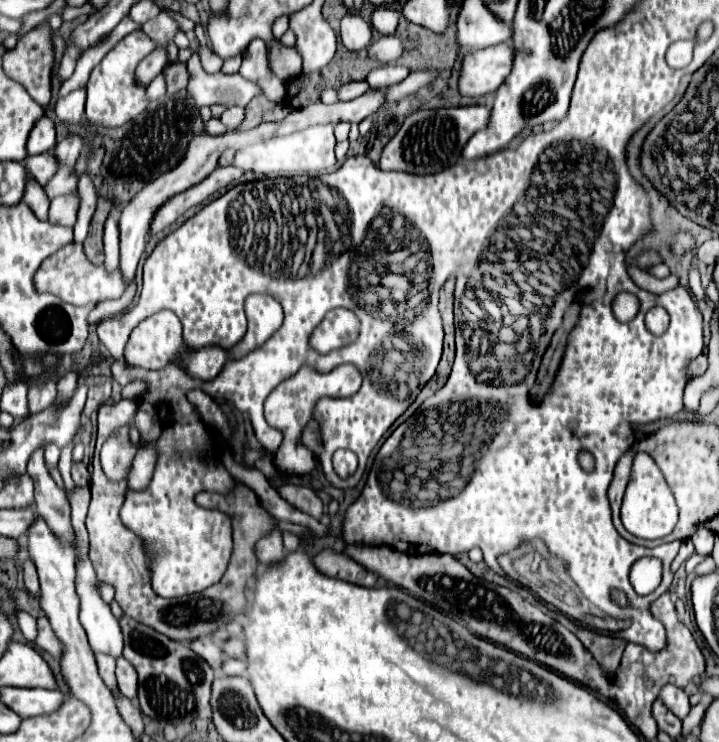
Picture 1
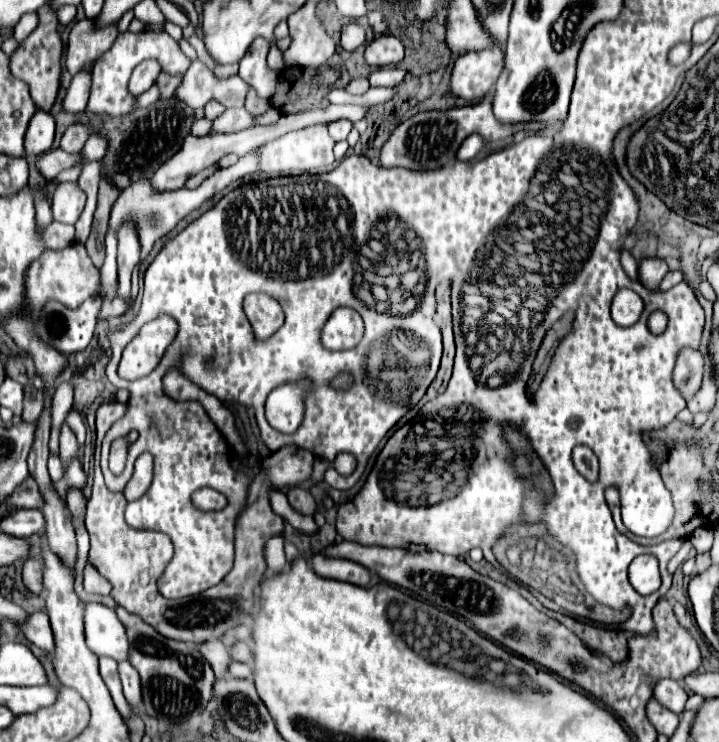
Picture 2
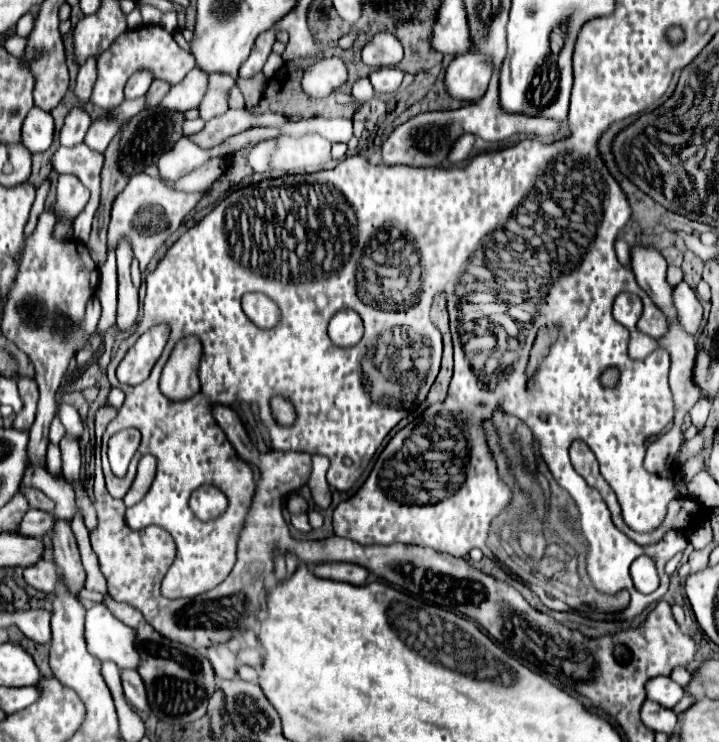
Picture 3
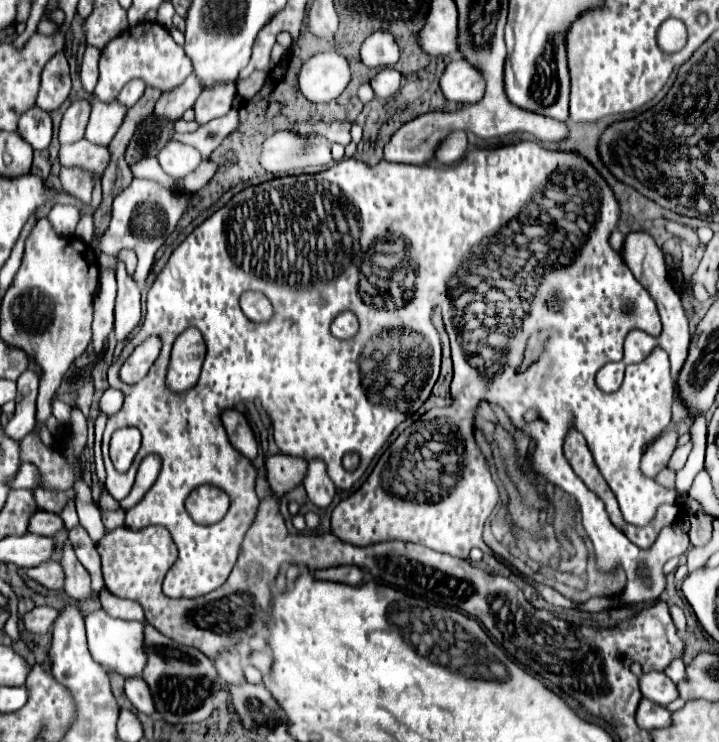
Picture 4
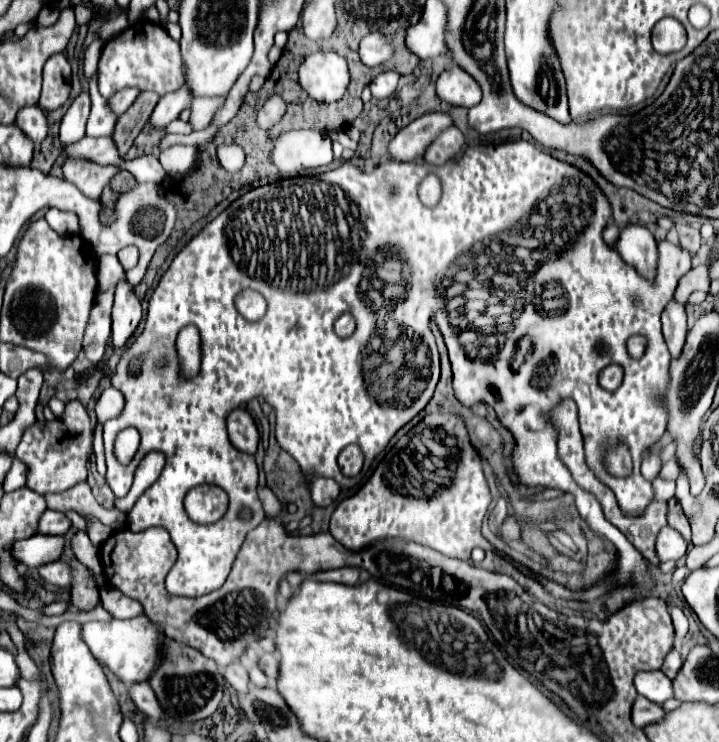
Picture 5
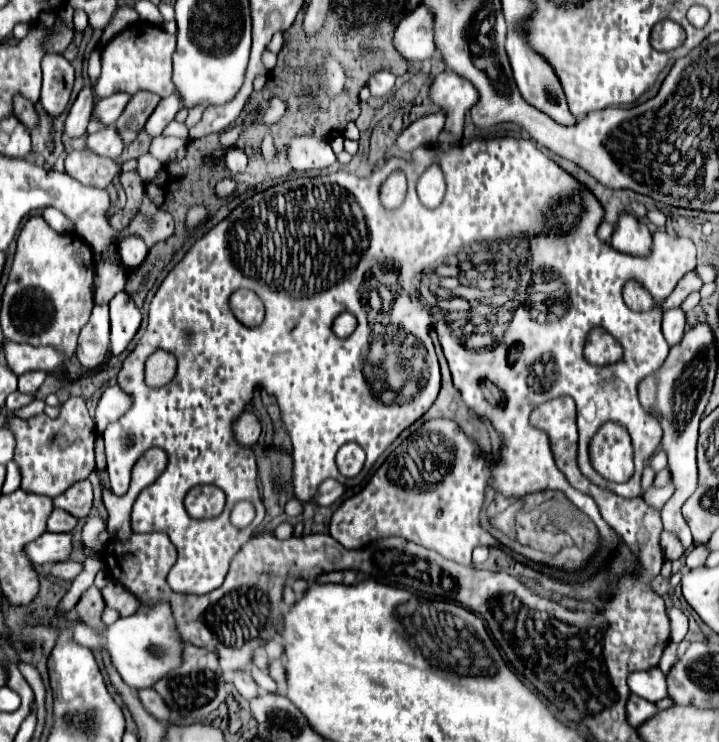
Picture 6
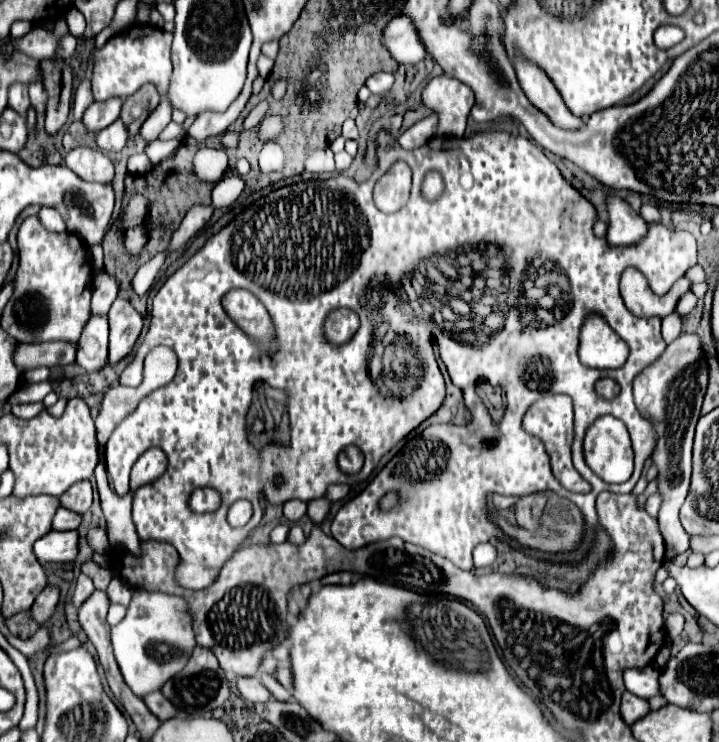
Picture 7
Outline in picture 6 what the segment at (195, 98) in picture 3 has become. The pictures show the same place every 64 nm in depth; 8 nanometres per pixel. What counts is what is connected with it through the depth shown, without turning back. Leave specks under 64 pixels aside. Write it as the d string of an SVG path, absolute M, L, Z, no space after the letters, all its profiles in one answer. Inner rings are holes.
M176 94L168 96L168 98L162 98L160 104L156 106L156 110L152 112L152 116L148 118L146 126L144 126L148 136L152 136L152 138L160 136L162 130L174 120L174 116L180 110L180 106L182 106L182 102L180 102L180 98Z

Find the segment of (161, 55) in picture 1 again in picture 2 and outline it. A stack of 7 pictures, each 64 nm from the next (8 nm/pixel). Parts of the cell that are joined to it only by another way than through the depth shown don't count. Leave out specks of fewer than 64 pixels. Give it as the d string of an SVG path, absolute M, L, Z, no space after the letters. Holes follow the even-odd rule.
M148 60L148 62L138 64L132 72L130 82L128 82L128 92L132 92L132 96L146 92L154 84L158 74L160 74L160 66L156 60Z

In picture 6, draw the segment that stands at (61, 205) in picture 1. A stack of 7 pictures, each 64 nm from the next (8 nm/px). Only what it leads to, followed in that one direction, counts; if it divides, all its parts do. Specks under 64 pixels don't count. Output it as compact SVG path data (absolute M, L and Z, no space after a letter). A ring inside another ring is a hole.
M88 148L72 150L66 158L66 172L86 186L108 188L108 184L116 176L116 172L134 172L135 169L136 159L131 159L121 166L114 160L104 160L102 156L88 152Z

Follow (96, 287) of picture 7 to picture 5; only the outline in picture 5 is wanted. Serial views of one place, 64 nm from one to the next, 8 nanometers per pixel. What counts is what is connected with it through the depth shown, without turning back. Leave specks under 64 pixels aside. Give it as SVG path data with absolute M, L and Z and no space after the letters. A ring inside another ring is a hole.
M104 254L98 258L96 276L98 276L98 292L104 292L104 288L116 288L116 284L126 278L122 264L112 254Z

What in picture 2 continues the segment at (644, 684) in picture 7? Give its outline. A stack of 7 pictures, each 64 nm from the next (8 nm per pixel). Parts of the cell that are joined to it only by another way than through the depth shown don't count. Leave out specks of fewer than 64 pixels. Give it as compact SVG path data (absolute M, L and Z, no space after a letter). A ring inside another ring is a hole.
M660 680L660 682L656 682L656 688L652 690L652 698L656 698L668 710L680 714L684 710L688 694L686 694L686 690L682 688L680 682L676 682L676 680Z

